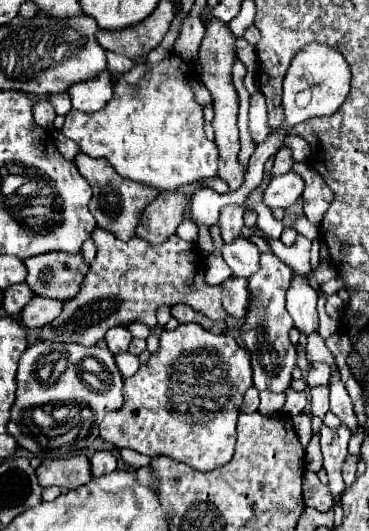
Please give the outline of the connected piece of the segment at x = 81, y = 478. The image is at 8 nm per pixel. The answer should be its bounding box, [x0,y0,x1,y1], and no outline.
[37,456,93,490]

